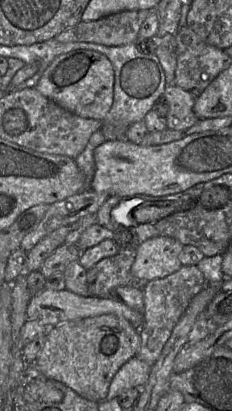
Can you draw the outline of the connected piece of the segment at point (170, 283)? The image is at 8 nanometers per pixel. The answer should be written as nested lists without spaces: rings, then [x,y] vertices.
[[[196,265],[185,266],[175,273],[161,279],[149,281],[143,287],[144,312],[143,324],[139,329],[141,339],[137,357],[153,366],[160,357],[163,348],[169,340],[189,303],[205,287],[205,279]]]

